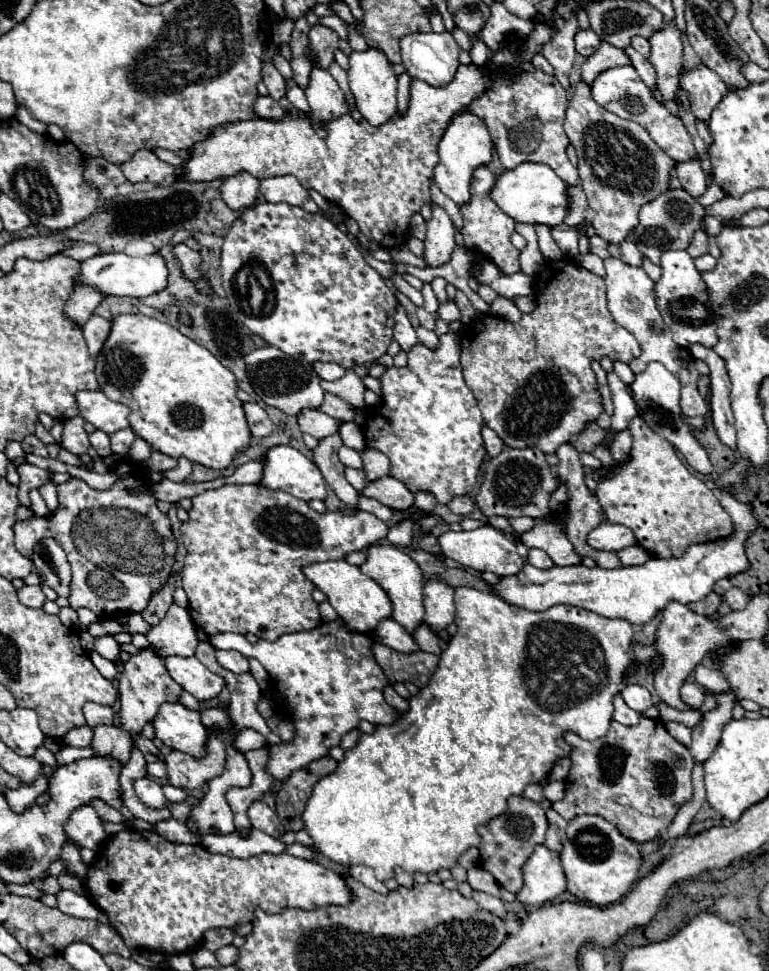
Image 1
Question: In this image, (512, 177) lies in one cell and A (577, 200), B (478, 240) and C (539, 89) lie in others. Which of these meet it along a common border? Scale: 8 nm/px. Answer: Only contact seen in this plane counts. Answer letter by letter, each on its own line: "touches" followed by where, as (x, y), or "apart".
A: touches (568, 203)
B: touches (497, 204)
C: touches (542, 163)

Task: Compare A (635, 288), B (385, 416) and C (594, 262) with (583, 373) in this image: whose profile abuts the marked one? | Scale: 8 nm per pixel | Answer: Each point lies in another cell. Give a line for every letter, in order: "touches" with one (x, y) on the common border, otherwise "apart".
A: touches (619, 323)
B: touches (465, 382)
C: touches (588, 269)

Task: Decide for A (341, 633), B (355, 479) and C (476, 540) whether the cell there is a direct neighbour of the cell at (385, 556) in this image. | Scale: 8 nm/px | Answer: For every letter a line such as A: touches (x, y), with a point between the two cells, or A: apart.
A: apart
B: apart
C: apart

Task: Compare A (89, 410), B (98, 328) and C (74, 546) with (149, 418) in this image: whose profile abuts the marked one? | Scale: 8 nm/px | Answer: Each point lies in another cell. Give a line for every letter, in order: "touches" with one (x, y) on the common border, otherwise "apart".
A: touches (118, 401)
B: touches (106, 339)
C: apart

